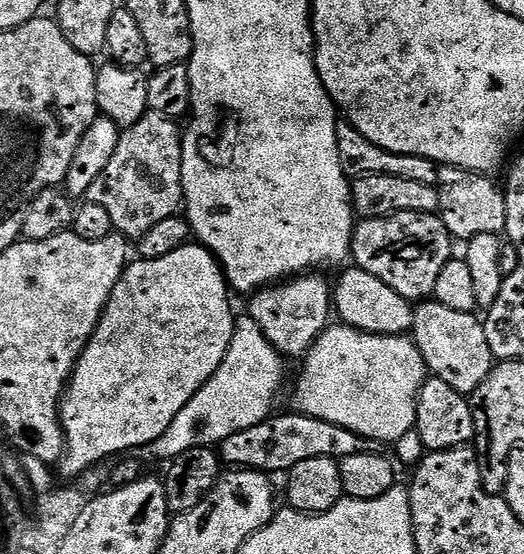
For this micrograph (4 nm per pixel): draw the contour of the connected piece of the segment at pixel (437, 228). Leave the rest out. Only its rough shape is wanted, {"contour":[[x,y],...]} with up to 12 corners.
{"contour":[[399,212],[352,229],[355,267],[402,298],[435,293],[453,259],[439,215]]}

